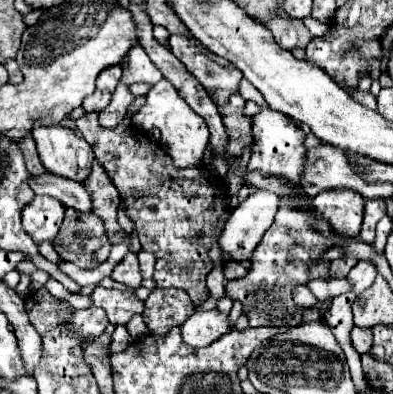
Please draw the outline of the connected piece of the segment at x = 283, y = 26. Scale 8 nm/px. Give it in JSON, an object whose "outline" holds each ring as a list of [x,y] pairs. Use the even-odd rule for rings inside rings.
{"outline":[[[274,16],[274,20],[270,20],[266,28],[274,34],[274,40],[286,50],[306,48],[306,44],[314,38],[302,20],[292,20],[286,16]]]}

